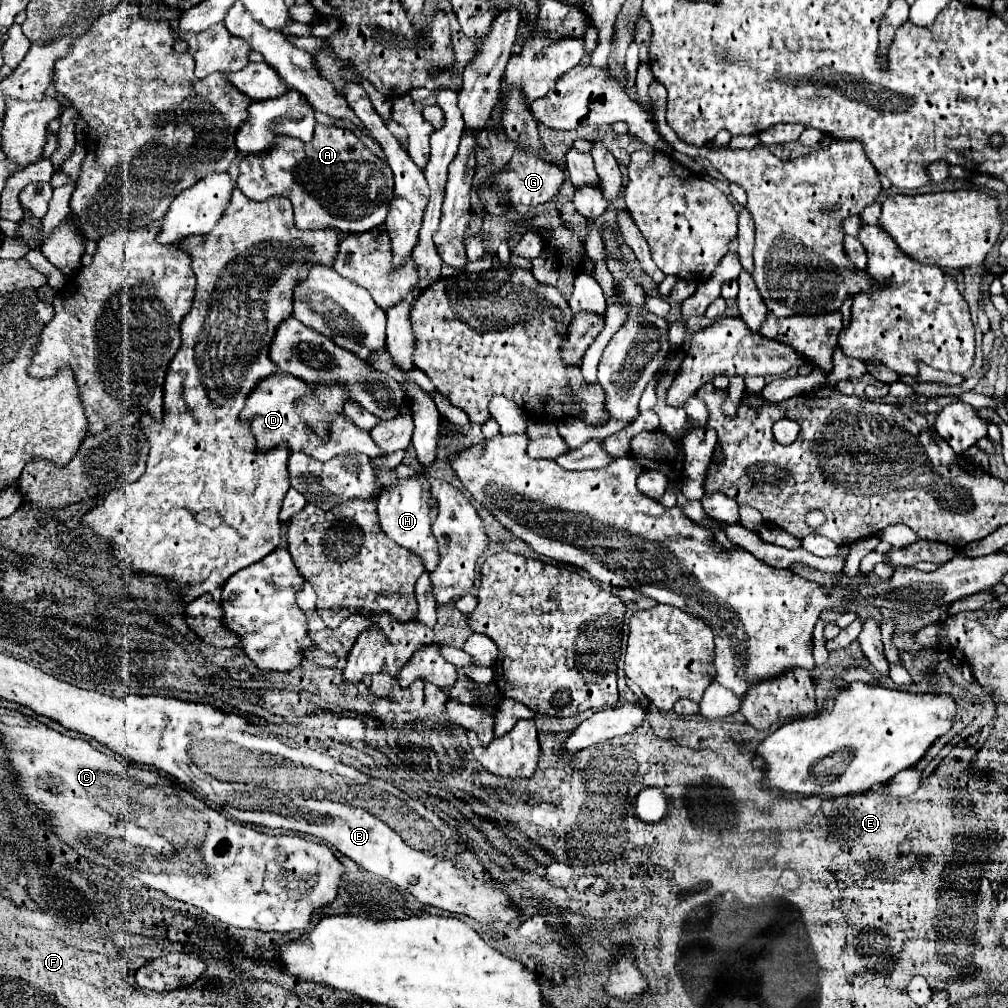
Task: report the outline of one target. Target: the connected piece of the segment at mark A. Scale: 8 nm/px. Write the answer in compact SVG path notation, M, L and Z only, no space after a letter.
M323 124L315 126L315 136L311 142L301 142L295 138L279 138L277 146L269 154L245 156L239 164L237 188L255 202L261 202L271 196L289 198L295 208L295 226L301 230L337 228L345 234L367 232L367 228L383 224L393 196L393 180L389 164L377 158L353 130Z

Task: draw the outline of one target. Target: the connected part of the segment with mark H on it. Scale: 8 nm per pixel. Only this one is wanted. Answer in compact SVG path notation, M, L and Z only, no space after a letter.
M417 476L411 480L399 480L393 486L385 488L377 500L377 514L379 514L379 524L381 530L395 540L397 544L409 548L415 552L421 562L425 572L433 572L435 566L439 564L439 552L437 552L437 540L431 534L431 508L427 500L431 498L429 494L429 480L427 476Z

